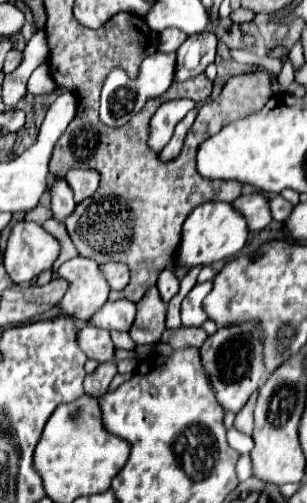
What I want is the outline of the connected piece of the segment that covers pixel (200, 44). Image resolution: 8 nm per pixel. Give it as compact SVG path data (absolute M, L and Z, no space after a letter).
M201 32L189 36L181 48L177 50L177 74L175 82L183 82L185 78L193 78L215 60L217 36L213 32Z

